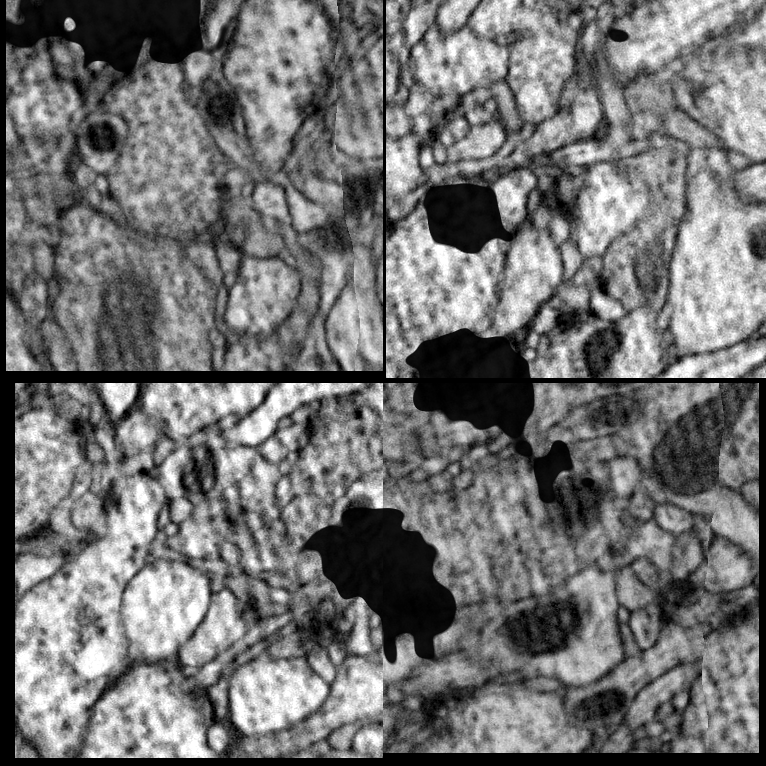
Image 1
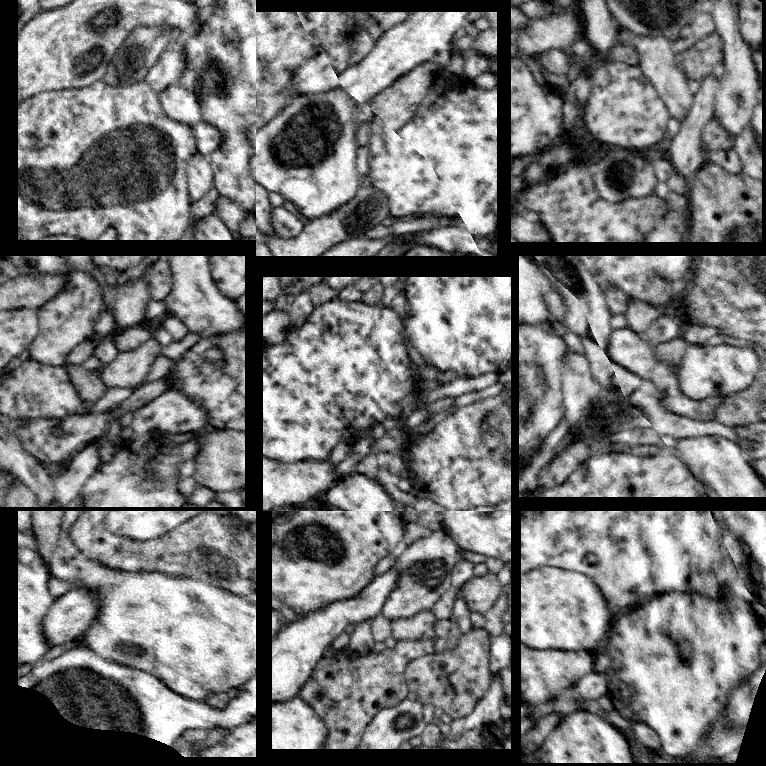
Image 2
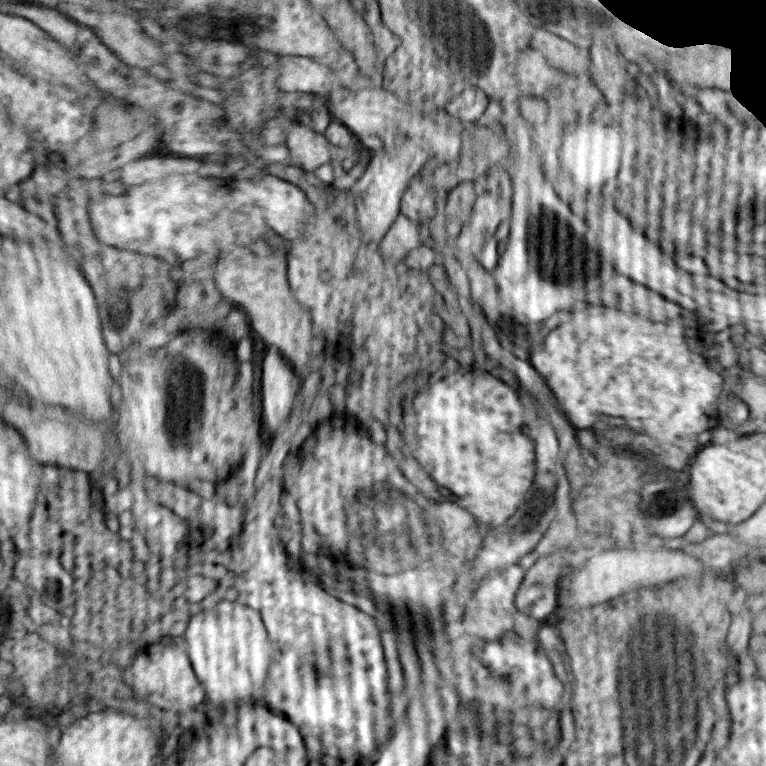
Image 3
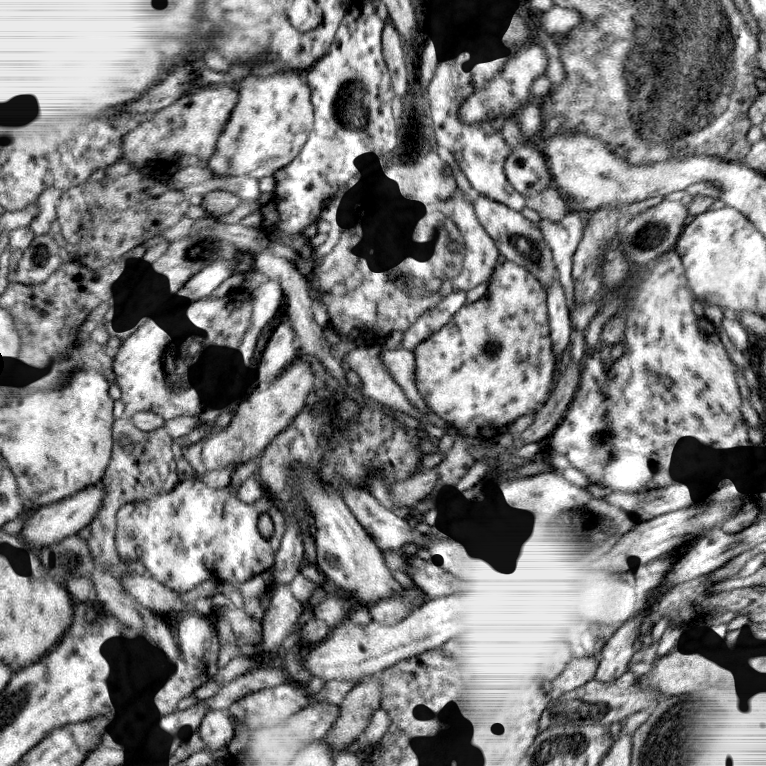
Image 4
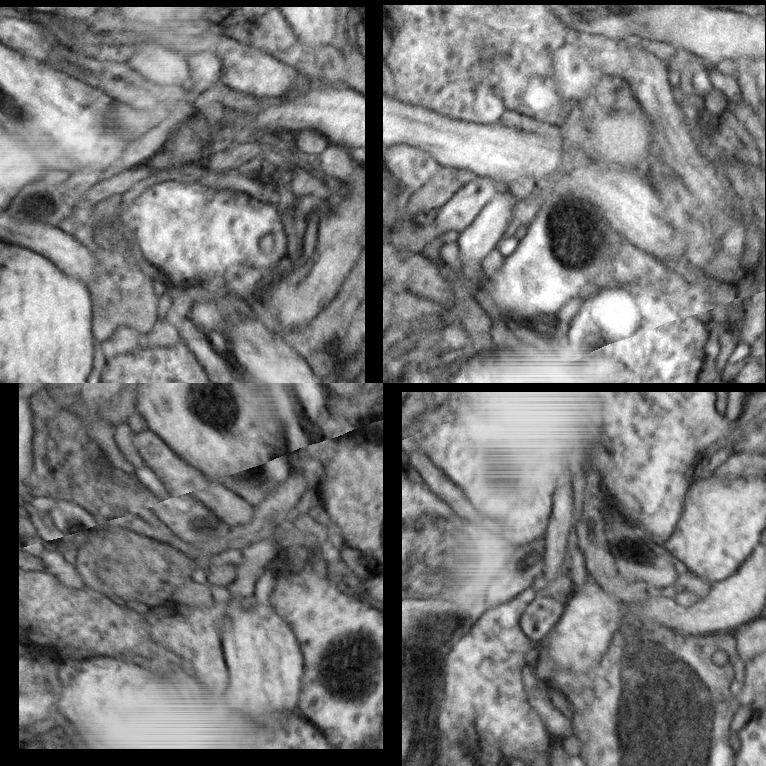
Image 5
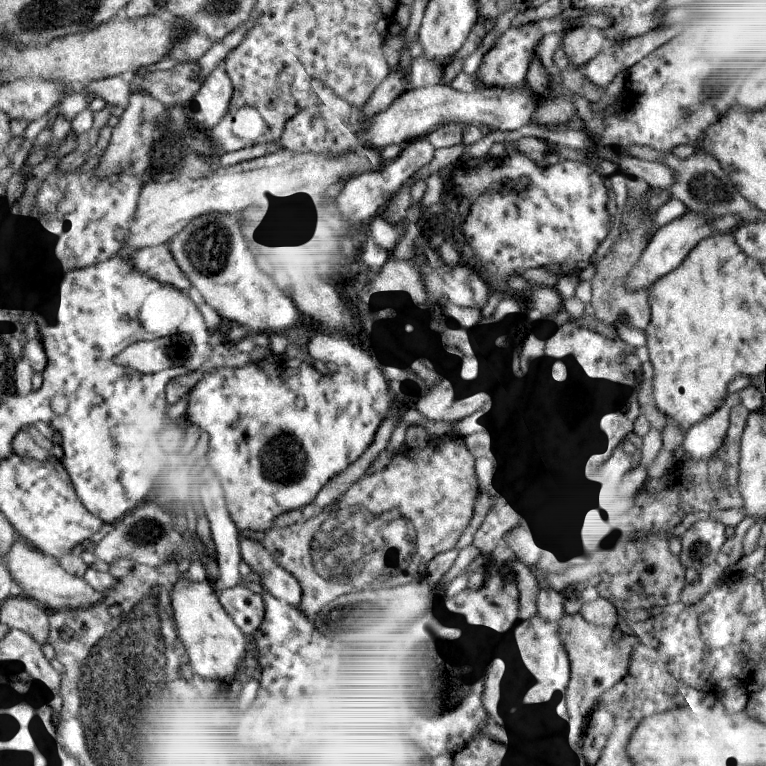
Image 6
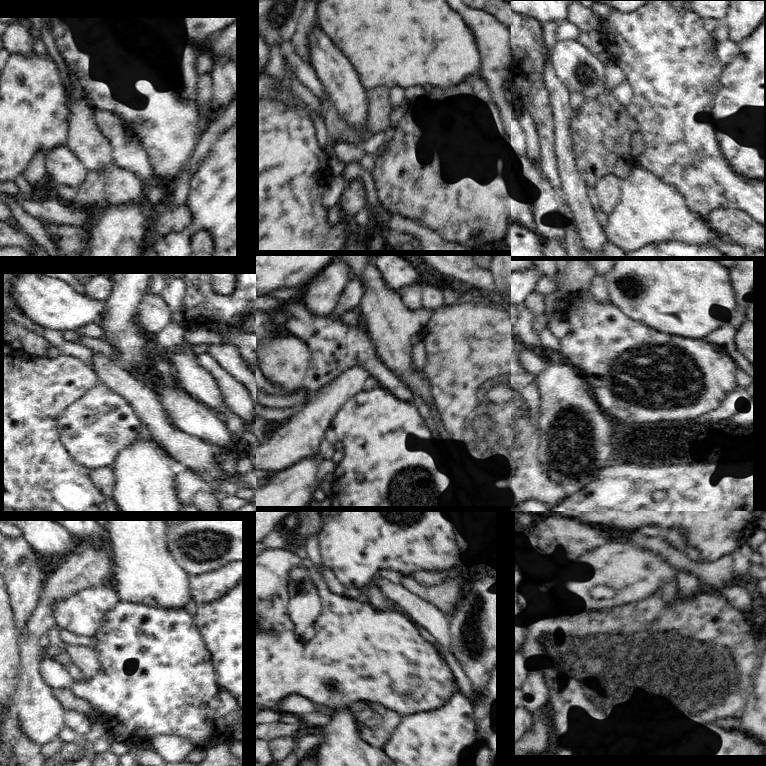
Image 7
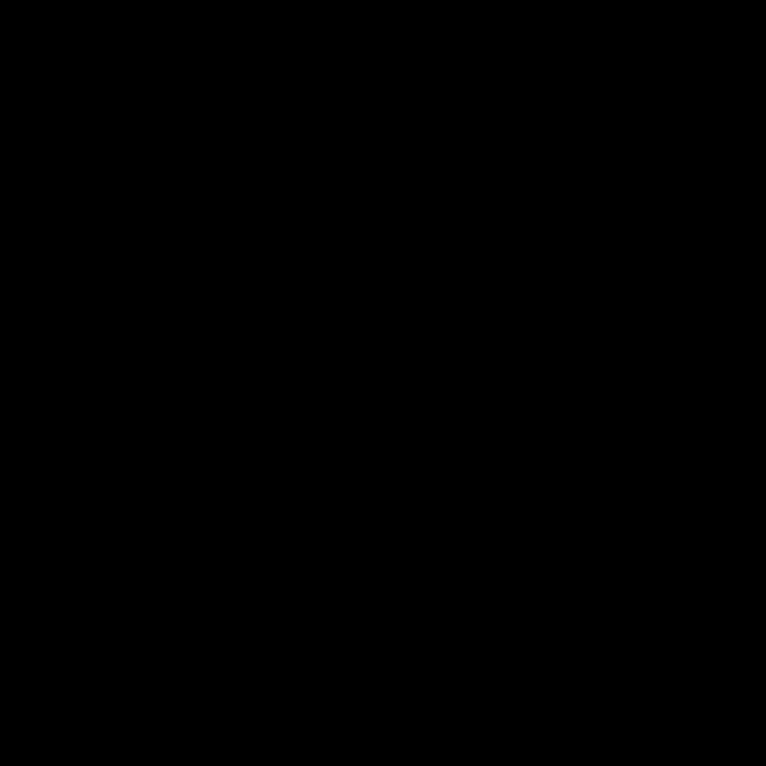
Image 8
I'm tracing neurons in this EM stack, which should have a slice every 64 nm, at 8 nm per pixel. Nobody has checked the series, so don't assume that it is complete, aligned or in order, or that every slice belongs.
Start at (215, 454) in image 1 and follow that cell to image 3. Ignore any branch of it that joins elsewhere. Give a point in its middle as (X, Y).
(212, 527)

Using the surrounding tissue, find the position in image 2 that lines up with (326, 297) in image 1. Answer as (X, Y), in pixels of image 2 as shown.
(692, 426)

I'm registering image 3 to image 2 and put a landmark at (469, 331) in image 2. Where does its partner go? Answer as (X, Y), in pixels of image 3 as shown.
(461, 447)

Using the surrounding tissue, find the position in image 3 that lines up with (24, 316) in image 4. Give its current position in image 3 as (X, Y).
(42, 528)

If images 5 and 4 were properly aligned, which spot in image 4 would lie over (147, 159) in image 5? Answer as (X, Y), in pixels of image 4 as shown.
(165, 619)

